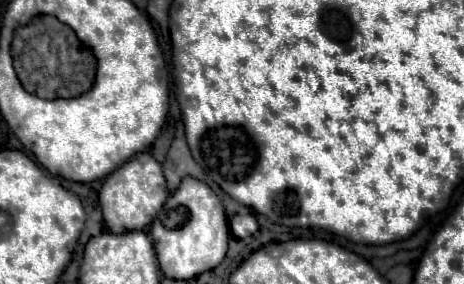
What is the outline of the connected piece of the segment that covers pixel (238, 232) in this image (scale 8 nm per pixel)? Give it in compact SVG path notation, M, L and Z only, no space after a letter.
M251 214L234 215L229 219L229 226L232 235L241 239L254 234L259 229L256 218Z

